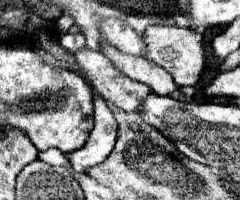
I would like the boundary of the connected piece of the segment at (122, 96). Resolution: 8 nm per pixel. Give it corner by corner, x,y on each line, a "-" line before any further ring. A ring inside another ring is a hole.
85,47
75,55
75,61
85,69
93,87
105,101
111,101
123,111
141,111
145,97
151,93
147,85
131,81
119,71
113,73
115,67
107,61
107,57
103,57
101,51
91,51

